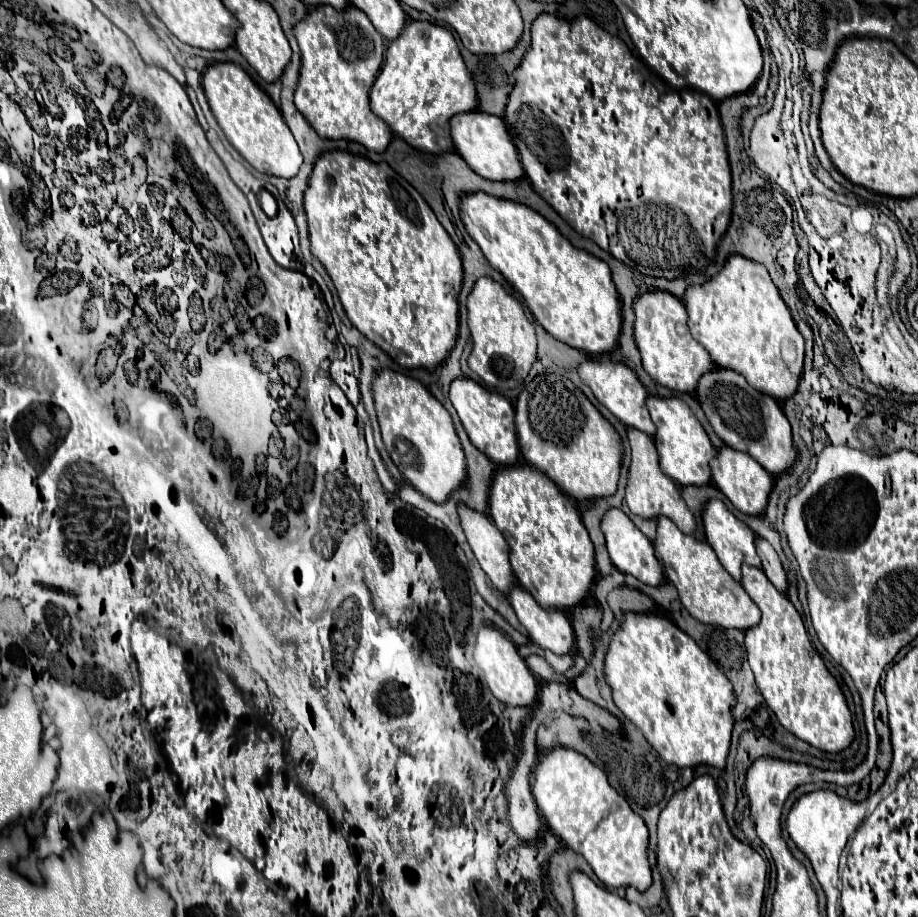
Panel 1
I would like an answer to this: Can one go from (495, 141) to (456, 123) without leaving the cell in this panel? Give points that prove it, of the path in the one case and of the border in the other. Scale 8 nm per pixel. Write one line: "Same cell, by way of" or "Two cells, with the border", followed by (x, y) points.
Same cell, by way of (482, 138), (472, 126)

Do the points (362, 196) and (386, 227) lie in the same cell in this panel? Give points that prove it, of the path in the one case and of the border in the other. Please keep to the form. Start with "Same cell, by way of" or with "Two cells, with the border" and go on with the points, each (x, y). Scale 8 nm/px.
Same cell, by way of (377, 211), (380, 223)

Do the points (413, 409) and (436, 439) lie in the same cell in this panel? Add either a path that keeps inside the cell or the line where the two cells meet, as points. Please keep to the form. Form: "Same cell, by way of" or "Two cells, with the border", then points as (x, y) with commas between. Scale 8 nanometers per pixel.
Same cell, by way of (430, 423)

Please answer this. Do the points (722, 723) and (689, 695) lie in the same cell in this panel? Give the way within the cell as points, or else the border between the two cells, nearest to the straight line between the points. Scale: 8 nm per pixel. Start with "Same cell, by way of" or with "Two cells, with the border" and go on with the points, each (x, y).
Same cell, by way of (702, 711)

